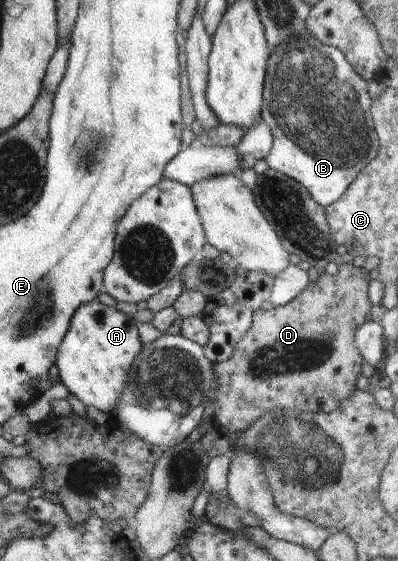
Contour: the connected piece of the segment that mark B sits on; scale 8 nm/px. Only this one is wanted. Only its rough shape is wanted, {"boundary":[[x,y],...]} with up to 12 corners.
{"boundary":[[304,29],[270,51],[265,160],[323,208],[378,153],[368,82]]}

